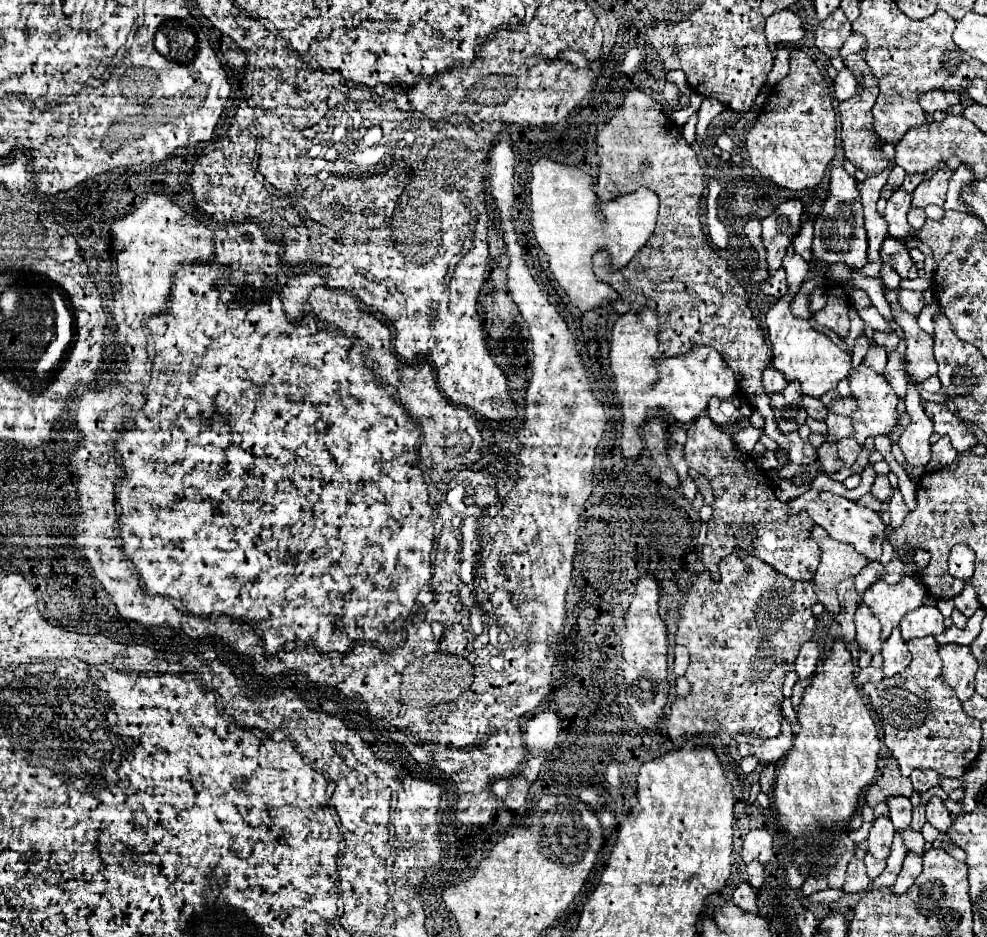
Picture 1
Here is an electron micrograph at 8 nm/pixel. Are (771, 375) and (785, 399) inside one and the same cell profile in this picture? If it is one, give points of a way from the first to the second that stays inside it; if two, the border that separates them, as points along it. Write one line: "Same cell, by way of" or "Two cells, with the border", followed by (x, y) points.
Two cells, with the border (770, 395), (778, 393), (780, 390), (783, 390), (788, 385), (788, 381)

